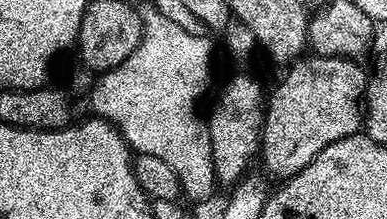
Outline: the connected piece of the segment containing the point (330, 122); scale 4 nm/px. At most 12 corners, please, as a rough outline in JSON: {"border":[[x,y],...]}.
{"border":[[306,55],[265,102],[260,161],[296,176],[359,132],[368,77]]}

